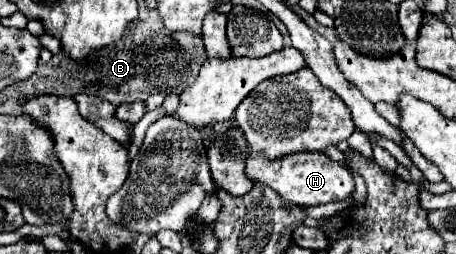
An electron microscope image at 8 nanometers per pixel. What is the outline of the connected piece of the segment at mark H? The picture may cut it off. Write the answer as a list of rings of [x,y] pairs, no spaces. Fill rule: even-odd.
[[[300,153],[300,155],[288,155],[284,159],[276,159],[274,163],[266,163],[260,159],[260,155],[248,155],[246,159],[246,175],[252,181],[268,183],[278,195],[296,205],[322,205],[330,201],[344,201],[352,197],[354,193],[354,179],[352,173],[342,167],[340,163],[332,161],[326,153]]]

